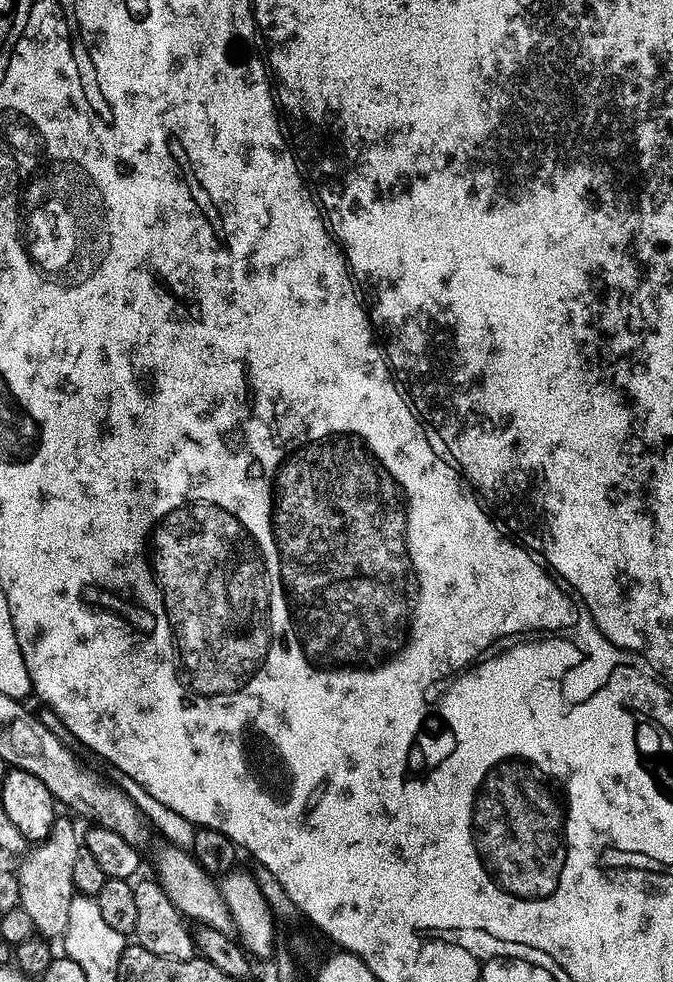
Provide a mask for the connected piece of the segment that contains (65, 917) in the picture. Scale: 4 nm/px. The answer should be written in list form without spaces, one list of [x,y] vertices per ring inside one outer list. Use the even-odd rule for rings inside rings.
[[[59,817],[54,830],[40,845],[35,845],[21,861],[17,876],[22,886],[20,905],[34,921],[37,935],[49,942],[61,941],[70,926],[73,898],[78,894],[74,886],[75,862],[82,851],[80,836],[72,821]]]

